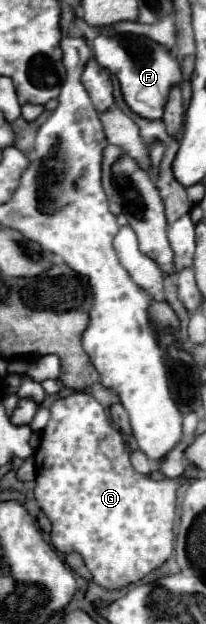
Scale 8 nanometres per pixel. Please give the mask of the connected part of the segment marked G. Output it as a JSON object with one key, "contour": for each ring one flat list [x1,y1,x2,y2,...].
{"contour":[[74,392,52,404,50,420,34,452,34,460,38,462,38,490,34,490,34,496,52,522,52,546,60,554,80,554,94,582,106,590,122,590,140,582,146,574,158,570,172,554,176,490,182,482,180,478,166,478,166,482,146,478,132,468,130,456,132,446,124,442,122,432,110,424,104,408,86,392]]}

